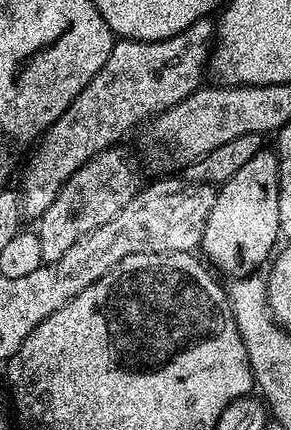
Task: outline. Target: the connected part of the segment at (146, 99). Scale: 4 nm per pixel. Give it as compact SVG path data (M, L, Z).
M203 17L197 23L193 23L183 33L173 35L169 39L161 39L160 41L124 41L122 39L116 40L113 51L109 55L109 59L105 59L105 67L101 67L101 71L97 71L97 75L93 75L93 79L85 86L77 95L77 99L73 99L73 103L69 103L69 107L59 116L56 121L50 125L47 132L42 134L41 140L34 146L35 150L31 153L31 158L27 161L27 166L23 169L23 182L17 188L17 196L19 198L19 207L24 218L31 217L31 219L38 219L45 211L49 211L49 203L53 203L53 199L57 195L57 191L61 191L61 187L79 170L87 160L91 157L97 156L103 149L110 149L119 141L127 132L130 131L134 125L139 125L150 122L152 119L164 113L169 107L173 107L177 103L181 103L181 99L185 99L189 95L193 95L204 84L203 73L205 77L205 70L209 65L209 58L211 56L211 46L215 39L216 22L211 17Z

